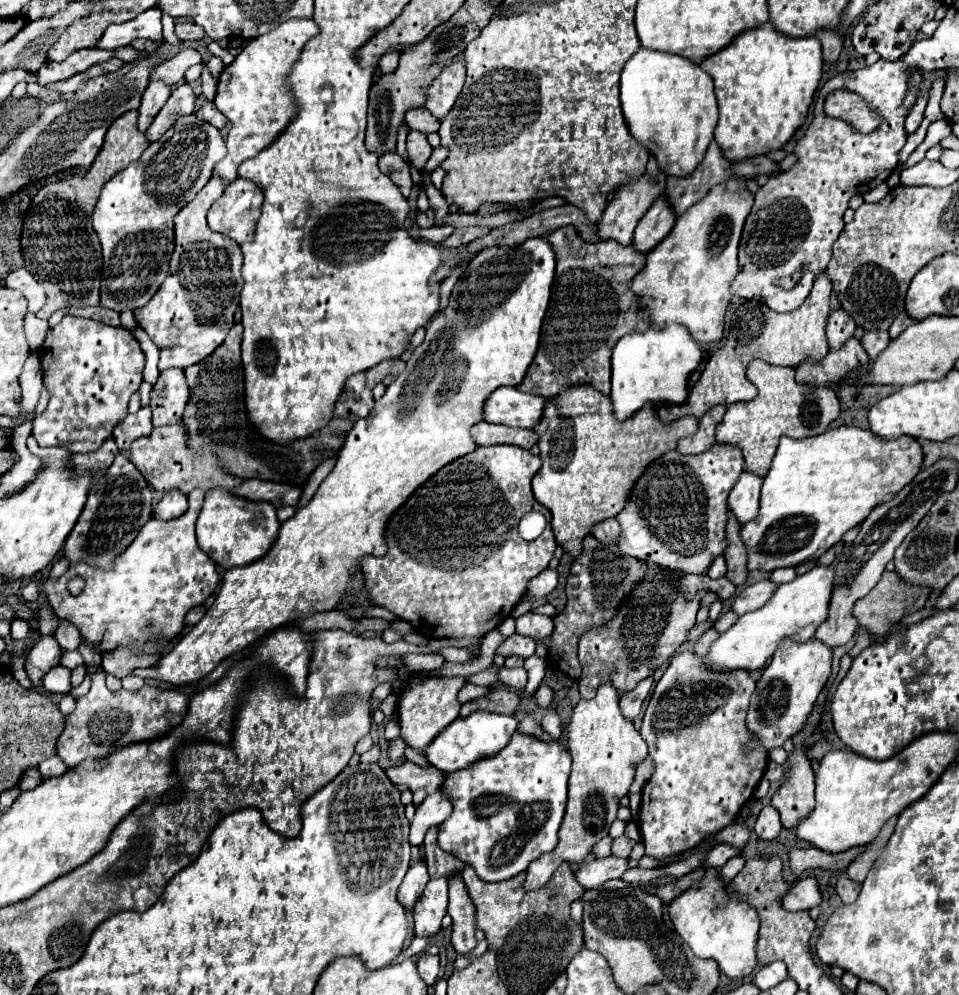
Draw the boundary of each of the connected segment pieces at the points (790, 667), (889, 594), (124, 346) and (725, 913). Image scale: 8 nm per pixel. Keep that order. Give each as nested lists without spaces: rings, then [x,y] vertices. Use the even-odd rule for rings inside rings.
[[[790,637],[780,641],[770,665],[764,669],[760,681],[756,683],[756,691],[748,709],[748,729],[762,741],[766,751],[782,747],[788,737],[804,727],[814,701],[820,695],[830,673],[832,649],[828,649],[826,643],[820,643],[814,637],[804,643],[798,643]]]
[[[884,571],[882,579],[876,583],[876,587],[866,597],[856,601],[852,613],[858,619],[858,623],[862,627],[866,627],[870,633],[884,635],[892,623],[896,623],[904,617],[904,613],[912,613],[912,611],[918,611],[920,607],[924,607],[928,595],[930,595],[930,587],[906,583],[898,573]]]
[[[66,315],[56,327],[46,335],[40,349],[40,365],[44,387],[50,393],[48,407],[42,415],[32,421],[32,437],[40,447],[66,447],[70,453],[90,453],[96,451],[112,429],[128,415],[128,401],[142,383],[144,353],[128,329],[110,327],[102,321]]]
[[[708,869],[706,877],[670,903],[670,917],[678,935],[690,945],[696,957],[714,959],[720,971],[732,979],[750,975],[756,967],[756,935],[760,919],[748,903],[728,895],[718,869]]]

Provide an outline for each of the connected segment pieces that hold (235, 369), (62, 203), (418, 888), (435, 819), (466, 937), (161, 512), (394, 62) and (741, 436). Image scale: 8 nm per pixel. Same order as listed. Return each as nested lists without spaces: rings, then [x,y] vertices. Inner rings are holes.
[[[234,323],[234,327],[230,329],[228,337],[224,339],[224,343],[212,353],[208,355],[208,359],[204,359],[198,365],[186,367],[186,379],[188,379],[188,387],[190,387],[190,401],[186,405],[186,411],[182,415],[182,425],[188,429],[188,447],[192,451],[210,451],[218,457],[222,471],[228,471],[230,475],[242,477],[242,479],[266,479],[266,481],[278,481],[278,483],[292,483],[292,485],[306,485],[310,473],[326,459],[332,457],[340,451],[340,447],[344,445],[344,439],[348,435],[348,431],[352,429],[352,425],[360,419],[366,417],[372,407],[374,407],[374,399],[372,399],[372,389],[376,383],[380,383],[386,375],[397,377],[406,366],[402,359],[388,359],[384,363],[378,363],[376,367],[370,367],[368,371],[356,373],[352,375],[346,385],[344,391],[340,393],[340,399],[334,405],[334,417],[332,421],[328,421],[326,427],[322,427],[320,431],[304,437],[304,439],[296,439],[290,441],[286,445],[274,443],[264,439],[256,427],[248,421],[248,413],[246,413],[246,401],[244,401],[244,369],[242,369],[242,361],[240,361],[240,341],[242,341],[242,325]]]
[[[128,111],[112,123],[104,137],[104,147],[96,155],[92,167],[82,175],[74,173],[60,181],[46,183],[32,199],[22,227],[22,251],[26,269],[46,291],[46,303],[38,311],[40,319],[48,319],[62,307],[88,307],[100,305],[100,273],[102,249],[96,231],[92,229],[92,211],[102,185],[128,163],[140,159],[150,145],[146,133],[138,127],[138,111]]]
[[[424,861],[414,863],[408,869],[408,873],[406,873],[406,877],[404,877],[402,885],[400,885],[400,891],[398,891],[400,905],[412,909],[414,903],[420,899],[420,895],[422,895],[422,891],[424,891],[424,887],[426,887],[428,881],[430,881],[430,875],[428,875],[426,863]]]
[[[436,791],[428,795],[422,805],[416,809],[414,821],[410,823],[410,845],[420,847],[424,841],[424,833],[432,825],[444,823],[452,813],[452,801],[444,791]]]
[[[460,871],[452,873],[448,877],[448,883],[450,883],[448,915],[452,917],[452,945],[460,955],[464,955],[476,947],[476,939],[474,939],[476,909],[468,895],[468,889],[462,881]]]
[[[170,491],[166,493],[156,505],[154,505],[154,519],[178,519],[180,513],[188,509],[188,499],[180,491]]]
[[[391,50],[383,55],[378,64],[382,74],[394,72],[398,67],[399,57],[400,54],[395,50]]]
[[[752,359],[752,363],[748,363],[746,377],[758,389],[758,395],[752,401],[728,405],[724,419],[716,427],[716,441],[738,445],[744,453],[746,469],[764,477],[770,469],[780,437],[786,435],[792,439],[804,439],[824,433],[838,417],[840,401],[830,387],[798,383],[792,367],[770,365],[762,359]]]

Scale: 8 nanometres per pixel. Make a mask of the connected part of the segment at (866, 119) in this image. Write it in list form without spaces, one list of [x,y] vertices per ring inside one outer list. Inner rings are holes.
[[[834,91],[824,101],[824,113],[834,119],[842,119],[848,123],[854,131],[864,131],[864,123],[882,123],[880,115],[868,107],[866,99],[860,99],[860,95],[852,91]]]

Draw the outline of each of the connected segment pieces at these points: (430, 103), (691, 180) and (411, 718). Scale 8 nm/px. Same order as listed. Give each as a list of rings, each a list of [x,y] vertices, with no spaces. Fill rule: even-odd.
[[[454,59],[448,67],[442,69],[442,73],[428,87],[426,109],[442,121],[448,115],[448,111],[452,109],[458,93],[462,91],[464,79],[466,79],[464,59]]]
[[[712,141],[708,145],[708,151],[704,153],[702,163],[688,177],[668,177],[666,193],[670,205],[676,209],[676,215],[680,215],[686,211],[688,205],[702,199],[708,187],[722,183],[722,179],[728,177],[732,177],[728,159],[724,157],[718,143]]]
[[[410,675],[404,679],[404,687],[398,693],[398,723],[400,723],[400,737],[408,747],[426,755],[428,745],[460,715],[462,703],[458,701],[460,687],[466,685],[466,677],[414,677]]]

